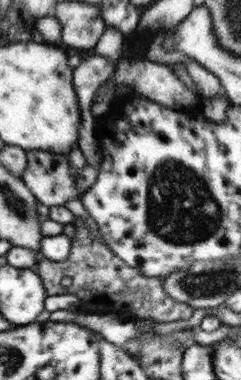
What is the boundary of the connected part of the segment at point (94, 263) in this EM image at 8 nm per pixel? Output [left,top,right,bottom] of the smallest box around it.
[36,218,195,323]

